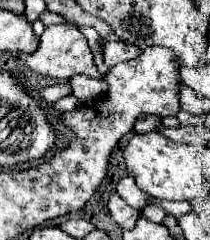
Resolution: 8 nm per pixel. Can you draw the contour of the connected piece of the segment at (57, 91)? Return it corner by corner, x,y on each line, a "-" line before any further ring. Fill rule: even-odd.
65,84
45,86
45,88
41,88
41,90
39,90
39,98
41,98
41,100
45,100
45,102
55,102
55,100
59,100
59,98
67,96
67,94
71,94
71,88
69,88
69,86
65,86

